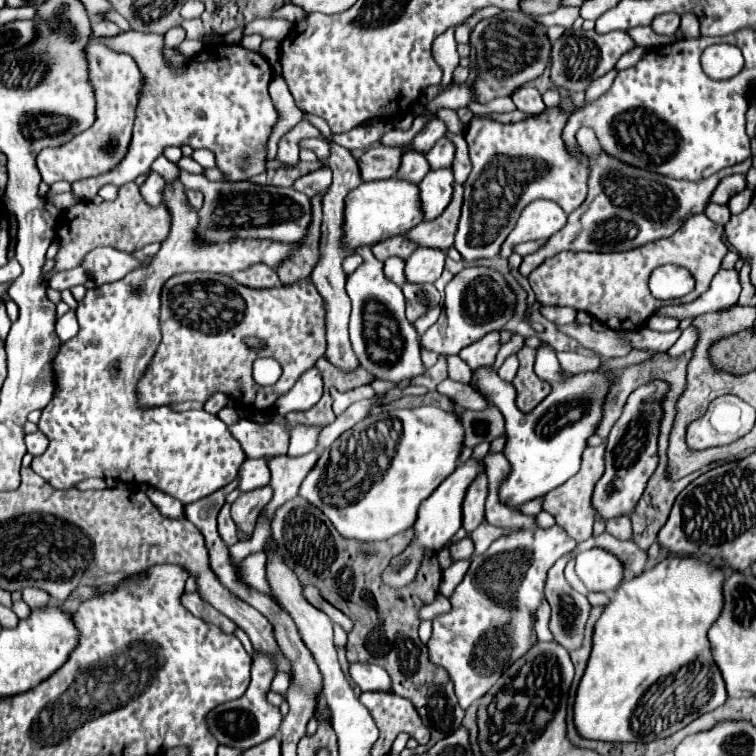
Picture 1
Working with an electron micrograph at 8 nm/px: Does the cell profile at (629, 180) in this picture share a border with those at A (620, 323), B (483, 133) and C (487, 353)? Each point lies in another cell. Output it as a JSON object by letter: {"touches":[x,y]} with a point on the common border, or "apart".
{"A":{"touches":[618,250]},"B":{"touches":[587,187]},"C":"apart"}

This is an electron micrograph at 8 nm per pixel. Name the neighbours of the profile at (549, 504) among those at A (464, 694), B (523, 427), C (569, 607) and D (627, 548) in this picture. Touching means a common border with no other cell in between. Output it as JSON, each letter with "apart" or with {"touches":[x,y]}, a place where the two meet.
{"A":{"touches":[566,532]},"B":{"touches":[569,477]},"C":"apart","D":{"touches":[584,540]}}

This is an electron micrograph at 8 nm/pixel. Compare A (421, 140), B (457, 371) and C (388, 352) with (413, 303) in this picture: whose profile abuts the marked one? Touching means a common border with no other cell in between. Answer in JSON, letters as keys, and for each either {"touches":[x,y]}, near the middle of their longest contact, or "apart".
{"A":"apart","B":"apart","C":{"touches":[405,302]}}

